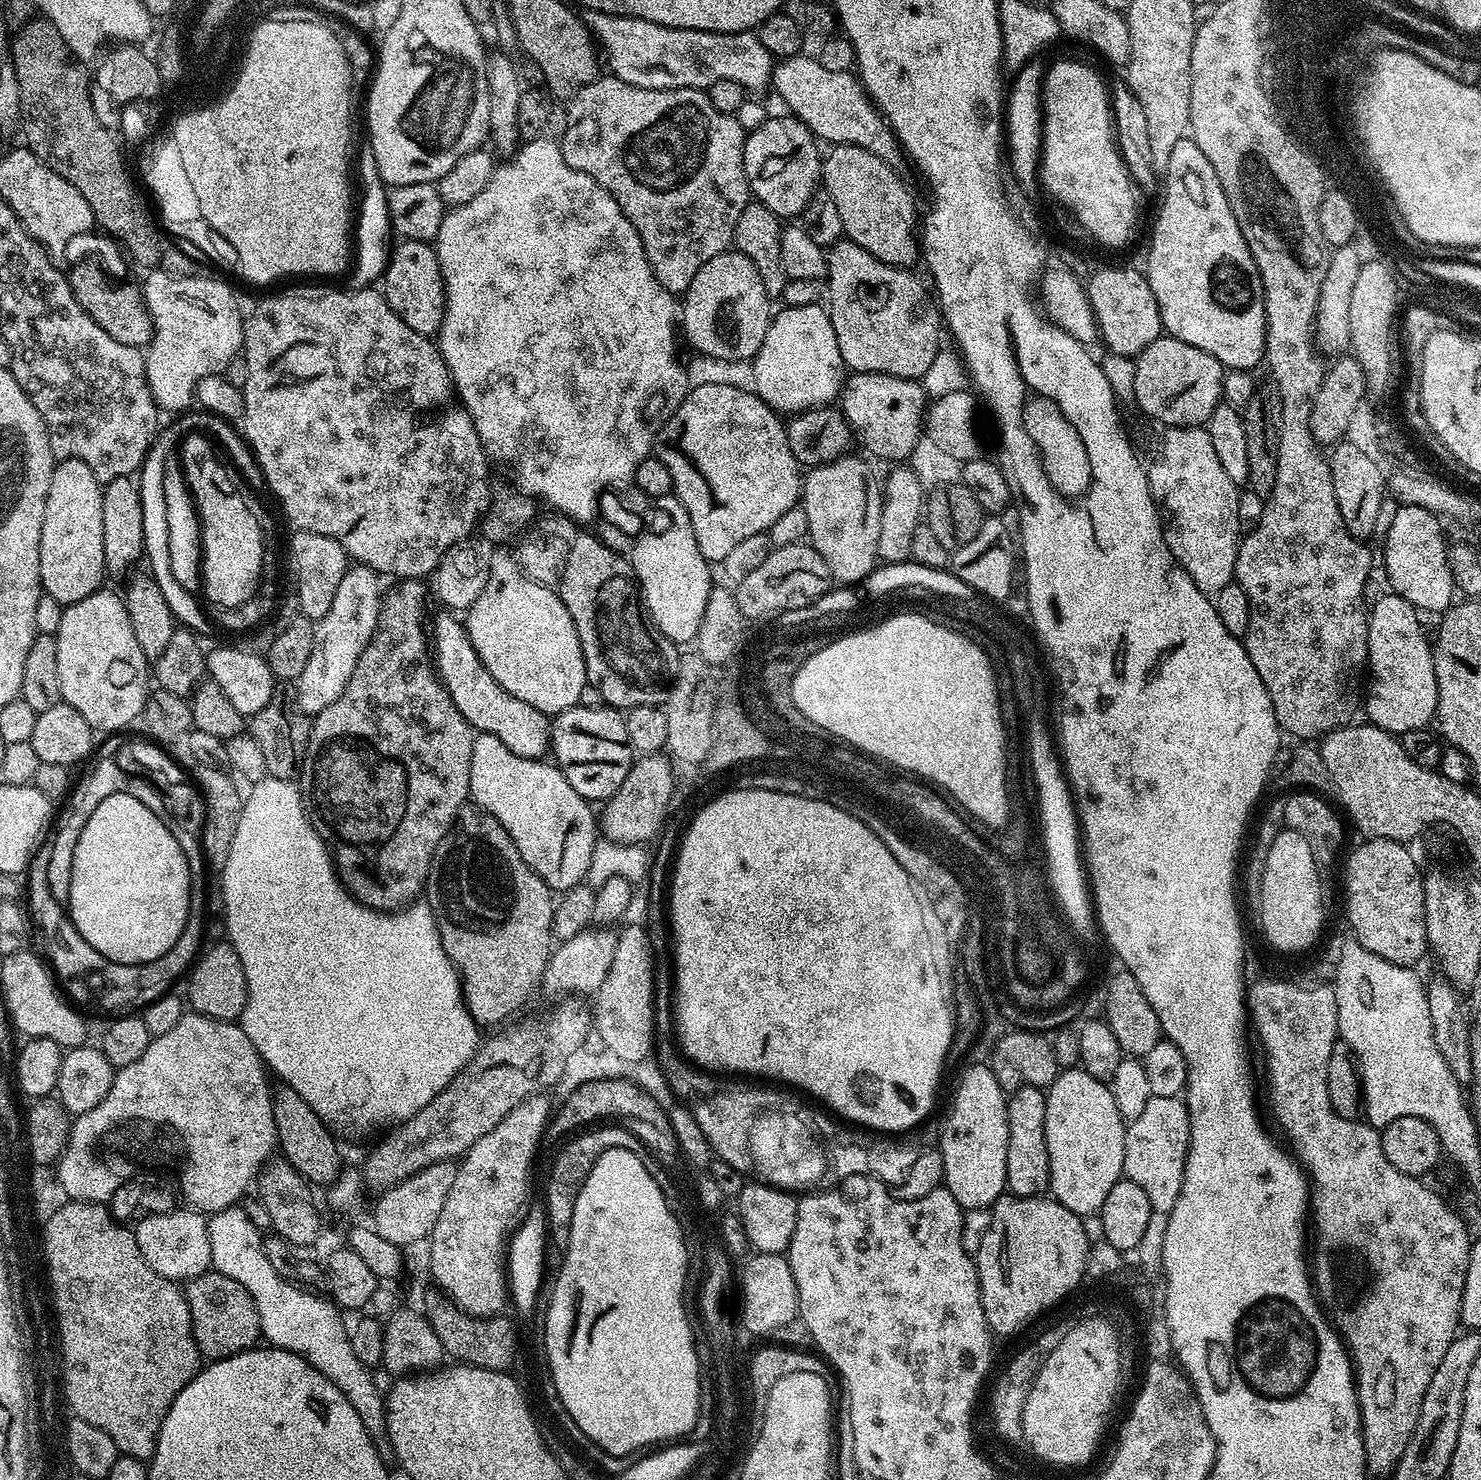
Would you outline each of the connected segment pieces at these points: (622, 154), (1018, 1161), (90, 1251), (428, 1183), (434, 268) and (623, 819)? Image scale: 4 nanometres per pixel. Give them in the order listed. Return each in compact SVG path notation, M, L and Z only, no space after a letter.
M601 75L599 80L590 82L586 87L579 88L576 95L567 101L568 117L564 120L564 137L559 137L558 143L562 150L562 158L566 166L574 166L574 170L582 170L582 174L590 174L594 182L601 184L609 194L622 206L622 214L630 218L630 226L638 230L638 238L642 238L642 246L646 250L646 258L662 286L670 293L682 294L694 282L694 274L710 262L718 254L729 251L733 243L734 226L738 226L738 218L742 210L750 203L748 179L744 169L744 137L745 128L736 120L735 116L727 116L714 106L710 106L707 91L699 88L675 88L674 90L646 90L633 84L622 82L614 75Z
M1022 1086L1008 1096L1006 1178L1007 1191L1014 1196L1038 1196L1049 1191L1050 1154L1046 1154L1046 1092L1043 1088Z
M69 1199L60 1208L55 1209L48 1221L42 1226L42 1247L45 1256L43 1267L52 1271L55 1280L56 1303L60 1304L60 1324L64 1324L64 1353L67 1357L68 1395L67 1407L72 1407L71 1415L78 1420L90 1422L90 1426L98 1426L98 1430L106 1430L110 1438L114 1438L117 1453L133 1456L139 1460L151 1461L156 1453L156 1443L162 1430L162 1422L166 1422L166 1414L178 1398L178 1394L196 1377L202 1367L202 1357L194 1342L192 1323L190 1322L190 1306L184 1297L184 1289L175 1280L168 1280L153 1270L146 1258L142 1258L142 1250L138 1250L135 1231L131 1227L123 1228L103 1203L92 1203L84 1200Z
M443 1160L434 1166L426 1166L426 1170L398 1182L393 1188L383 1189L379 1193L380 1201L376 1204L376 1213L370 1219L371 1227L382 1234L386 1242L401 1246L416 1244L420 1239L423 1241L431 1237L434 1222L438 1222L442 1214L442 1202L446 1202L446 1194L450 1194L450 1186L454 1186L456 1170L455 1163Z
M405 240L399 241L400 245L393 247L388 253L388 265L384 267L382 277L382 291L390 310L410 326L410 330L418 330L418 334L435 337L442 326L444 317L444 279L440 263L436 257L436 249L426 240Z
M654 758L644 763L636 760L630 774L626 774L626 782L622 782L622 786L618 786L616 793L603 805L604 813L599 813L598 824L603 835L615 844L644 846L647 840L655 841L670 787L668 766L664 760Z

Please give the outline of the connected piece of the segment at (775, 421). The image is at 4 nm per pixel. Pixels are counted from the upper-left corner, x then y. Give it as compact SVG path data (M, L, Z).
M700 384L697 388L696 385L689 387L686 398L678 406L678 410L674 410L674 414L661 423L654 445L654 455L657 460L664 463L666 470L670 470L673 493L680 499L680 504L686 506L686 514L690 514L690 526L694 526L694 538L698 538L698 546L709 562L723 562L738 542L745 541L751 535L767 533L771 524L778 523L795 504L797 507L802 496L802 466L790 450L785 421L781 419L776 409L771 408L763 398L756 395L755 391L745 388L739 388L736 384Z

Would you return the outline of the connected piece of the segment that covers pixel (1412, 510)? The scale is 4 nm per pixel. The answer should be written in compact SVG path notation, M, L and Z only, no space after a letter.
M1400 504L1397 512L1393 514L1392 521L1388 524L1388 533L1384 536L1384 572L1388 575L1388 584L1393 593L1406 602L1410 602L1421 613L1437 612L1443 614L1452 607L1454 597L1458 589L1448 561L1449 545L1444 544L1444 528L1441 517L1435 512L1424 510L1422 506L1410 506L1409 504Z

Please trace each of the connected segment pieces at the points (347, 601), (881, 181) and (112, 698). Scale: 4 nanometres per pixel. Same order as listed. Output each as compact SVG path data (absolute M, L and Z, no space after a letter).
M364 564L349 567L348 572L338 582L338 590L334 594L334 602L330 602L330 610L316 624L314 630L314 650L310 650L310 662L306 662L306 670L294 682L294 699L300 711L310 718L326 710L346 690L346 682L350 682L350 674L358 662L362 650L371 642L372 635L380 626L380 592L381 577L373 568Z
M838 144L831 151L822 160L822 188L830 194L834 207L842 218L844 236L887 264L908 268L915 260L917 263L922 252L922 244L918 239L918 212L916 216L916 204L912 201L907 186L900 181L897 169L882 158L870 154L870 150L862 150L858 146Z
M101 590L82 598L82 602L67 605L62 614L62 626L58 626L55 638L58 646L58 678L62 681L61 701L74 706L74 710L78 710L78 714L82 714L82 718L86 718L97 733L116 734L124 730L120 728L127 724L135 725L148 700L150 662L146 654L142 654L138 638L134 638L134 626L130 626L130 614L124 605L123 595L119 591Z

